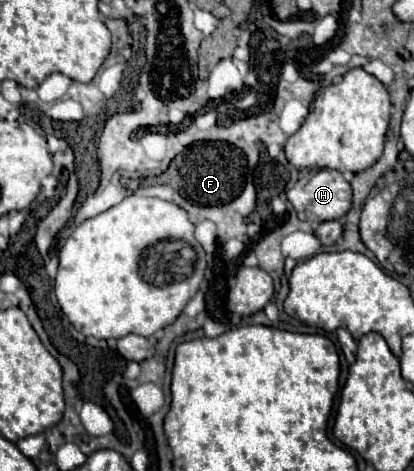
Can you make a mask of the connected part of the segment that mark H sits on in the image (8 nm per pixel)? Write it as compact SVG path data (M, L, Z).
M312 169L304 177L298 179L298 183L286 193L288 201L294 205L298 217L308 223L322 223L330 219L340 219L348 213L352 205L352 187L342 177L340 171L334 169Z

